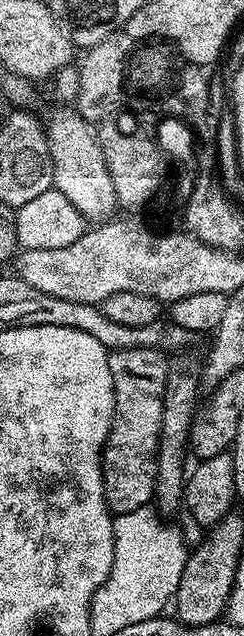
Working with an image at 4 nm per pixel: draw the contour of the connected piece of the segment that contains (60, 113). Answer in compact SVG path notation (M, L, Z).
M74 108L52 111L50 119L47 117L44 125L48 136L48 148L52 152L53 189L68 196L68 201L87 223L101 224L113 219L114 210L119 209L116 188L112 188L112 176L108 172L108 164L98 143L95 127L81 118Z

